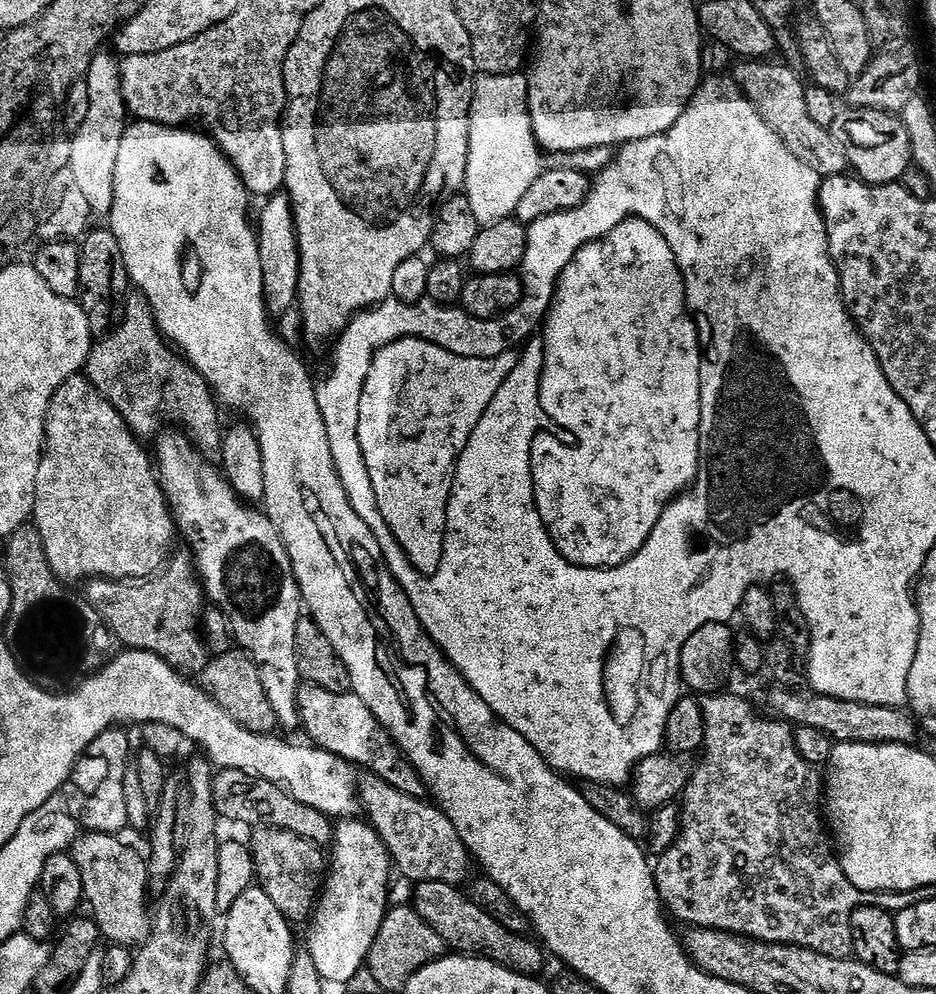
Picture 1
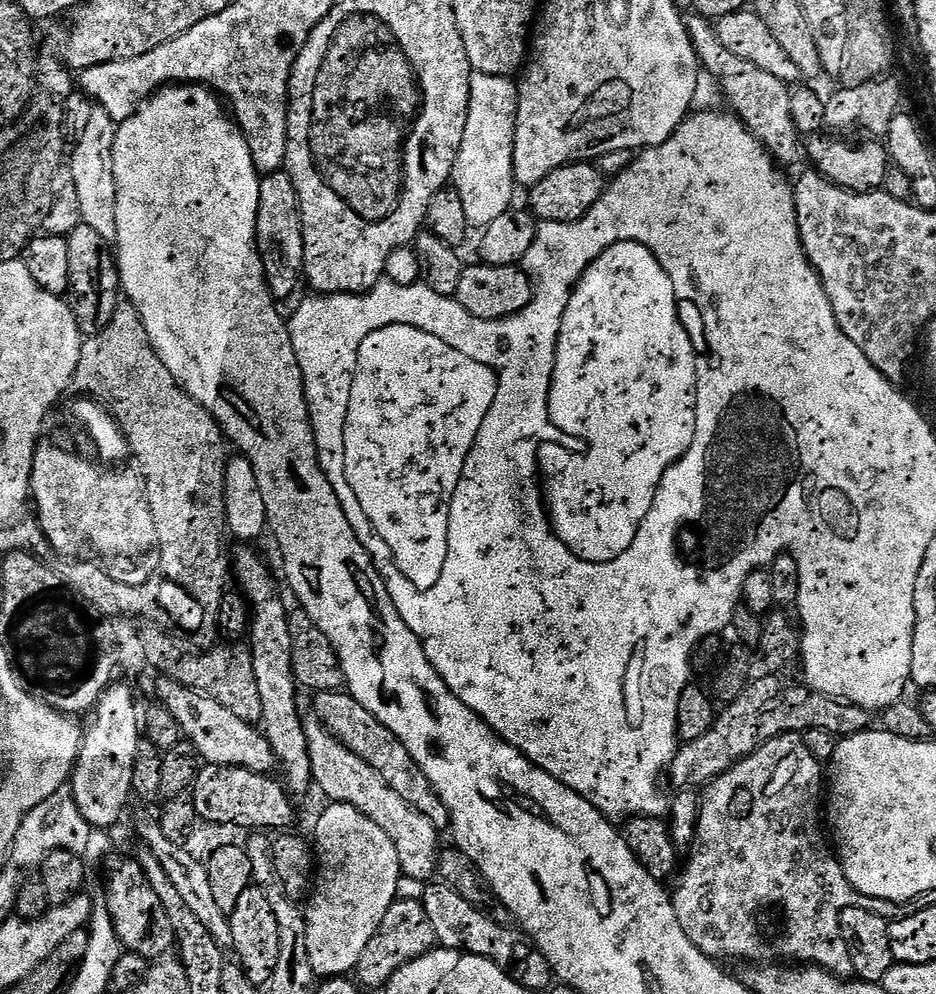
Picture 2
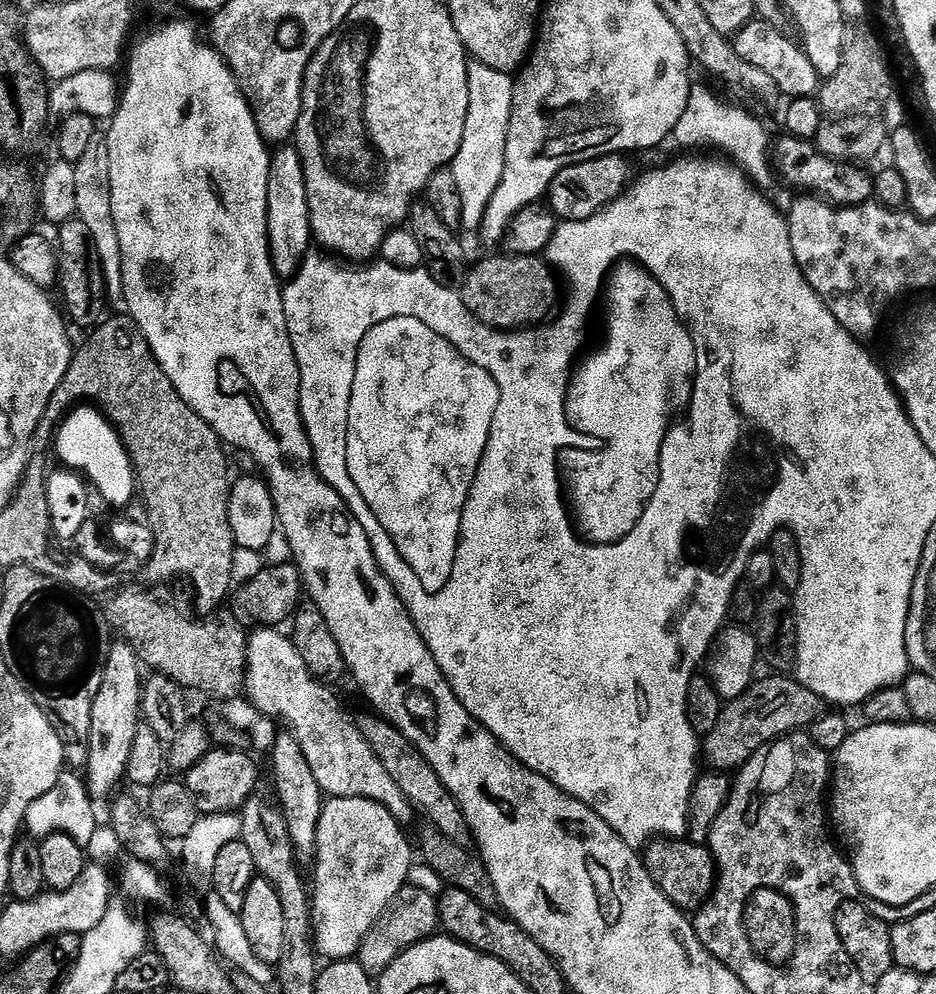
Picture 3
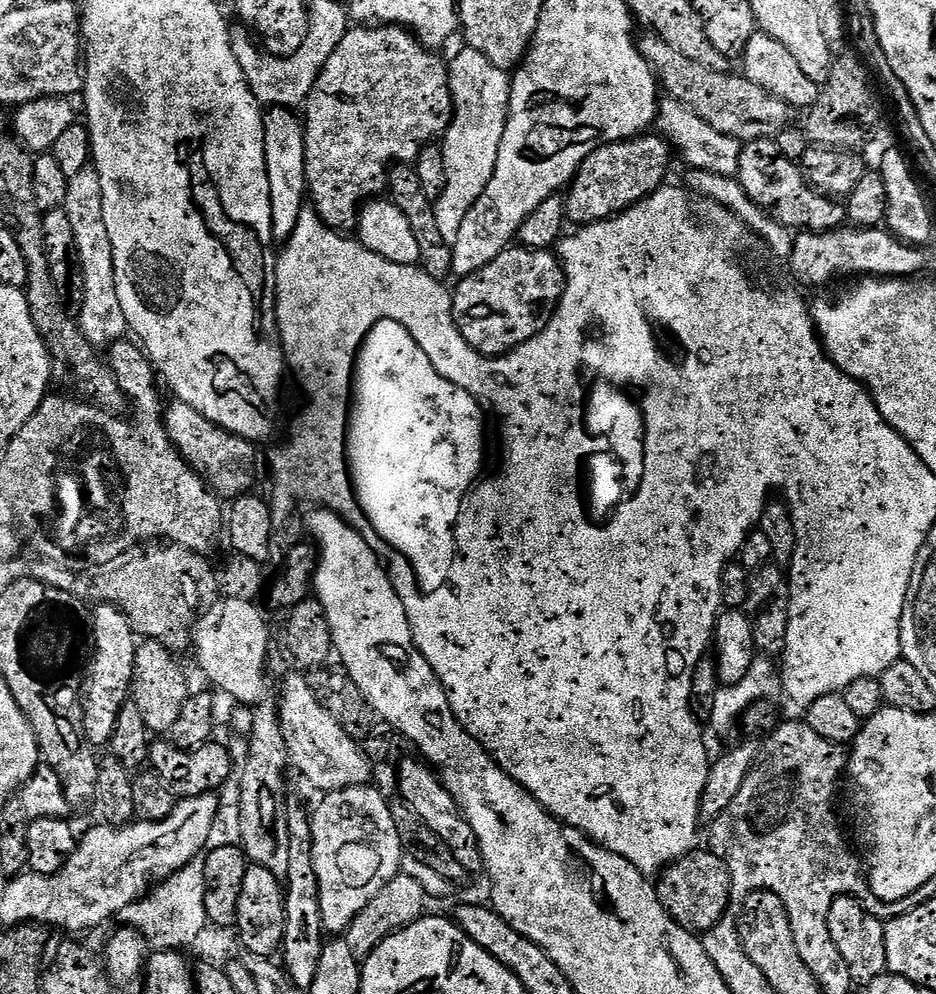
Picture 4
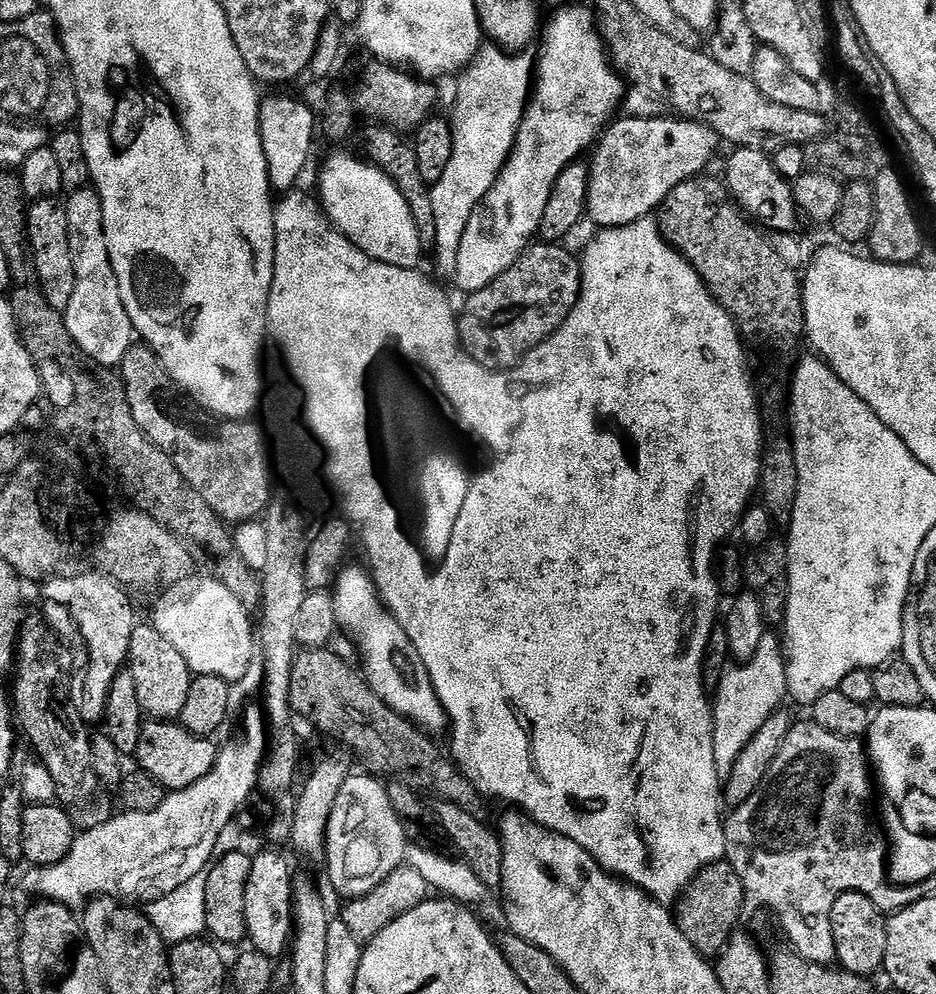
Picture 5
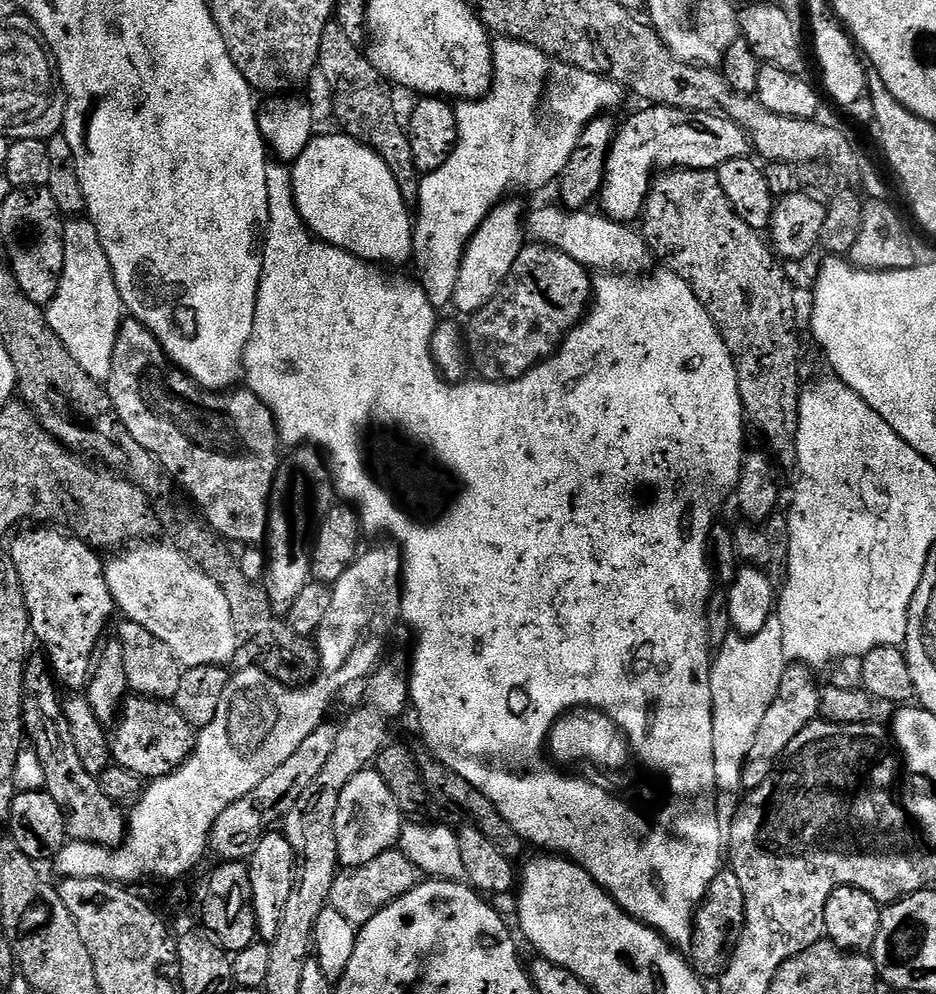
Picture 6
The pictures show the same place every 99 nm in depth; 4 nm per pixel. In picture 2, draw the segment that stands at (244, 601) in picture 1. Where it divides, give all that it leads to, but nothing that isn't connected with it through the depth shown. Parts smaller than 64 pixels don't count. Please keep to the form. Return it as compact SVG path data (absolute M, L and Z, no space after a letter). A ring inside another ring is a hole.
M240 552L234 560L234 576L240 579L239 591L248 601L254 619L250 624L250 651L254 662L254 674L258 690L262 694L262 735L271 744L281 769L284 768L282 782L286 790L296 798L311 789L312 767L308 757L308 739L304 733L302 711L296 705L298 685L292 672L292 643L290 642L290 608L280 601L276 580L264 560L256 552Z

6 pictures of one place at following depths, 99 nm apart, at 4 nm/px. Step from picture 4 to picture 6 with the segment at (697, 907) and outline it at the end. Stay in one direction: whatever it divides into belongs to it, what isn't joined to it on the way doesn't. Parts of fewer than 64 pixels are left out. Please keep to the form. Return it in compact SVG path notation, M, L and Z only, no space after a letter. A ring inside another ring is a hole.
M721 870L705 892L704 901L697 908L690 925L692 956L690 963L701 977L718 978L726 971L728 960L736 948L744 922L744 895L742 882L730 870Z

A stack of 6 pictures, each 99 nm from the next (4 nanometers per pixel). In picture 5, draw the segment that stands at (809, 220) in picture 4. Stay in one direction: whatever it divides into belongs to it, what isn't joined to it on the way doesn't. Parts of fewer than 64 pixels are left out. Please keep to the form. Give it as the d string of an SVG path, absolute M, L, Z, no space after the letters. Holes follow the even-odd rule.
M736 148L728 160L726 185L732 199L743 213L769 233L795 233L802 224L802 213L796 206L796 193L786 177L775 169L773 157L757 148Z

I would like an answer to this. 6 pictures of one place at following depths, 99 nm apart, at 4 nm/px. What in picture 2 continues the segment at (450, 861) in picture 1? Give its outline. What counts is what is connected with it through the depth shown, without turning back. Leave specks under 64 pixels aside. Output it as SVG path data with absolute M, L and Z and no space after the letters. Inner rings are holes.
M309 714L303 717L303 721L315 787L320 787L329 796L329 801L354 806L366 814L366 818L378 822L378 826L390 834L390 842L394 842L394 850L398 850L400 871L407 879L409 876L412 880L431 881L437 875L442 851L441 833L434 822L430 822L426 814L402 802L402 798L398 798L398 794L365 760L358 758L358 754L351 752L342 741L325 729L319 717Z

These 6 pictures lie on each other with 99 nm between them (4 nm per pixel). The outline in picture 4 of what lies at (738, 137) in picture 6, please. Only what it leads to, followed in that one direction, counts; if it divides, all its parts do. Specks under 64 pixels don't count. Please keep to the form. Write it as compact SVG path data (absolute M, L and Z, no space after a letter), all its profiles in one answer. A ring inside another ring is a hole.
M641 134L617 144L601 144L581 162L570 181L564 202L567 219L576 226L596 224L632 208L663 185L669 159L670 145L659 134Z

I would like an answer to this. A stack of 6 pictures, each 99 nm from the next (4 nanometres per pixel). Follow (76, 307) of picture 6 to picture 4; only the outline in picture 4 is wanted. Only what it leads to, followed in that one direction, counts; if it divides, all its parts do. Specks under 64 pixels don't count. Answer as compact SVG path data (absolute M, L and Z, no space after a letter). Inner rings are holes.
M87 166L68 181L62 207L73 227L78 274L81 278L80 316L78 323L89 344L102 348L110 346L127 335L128 323L118 300L113 272L113 246L106 231L102 214L102 186L95 167Z

